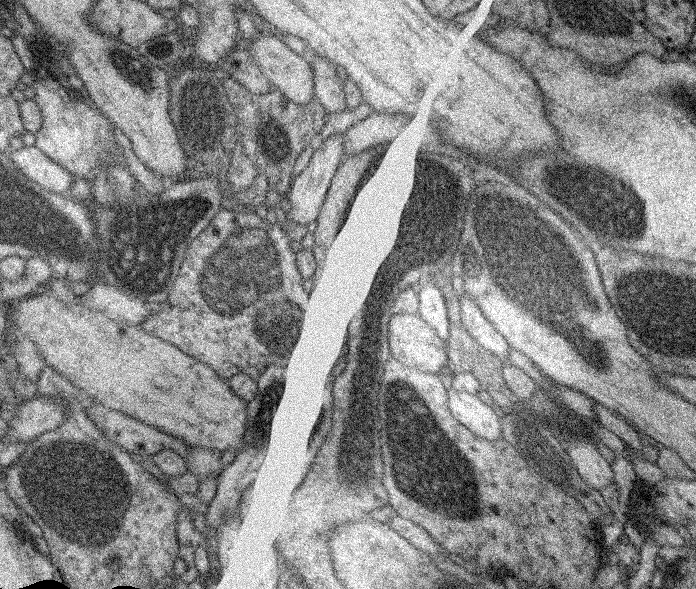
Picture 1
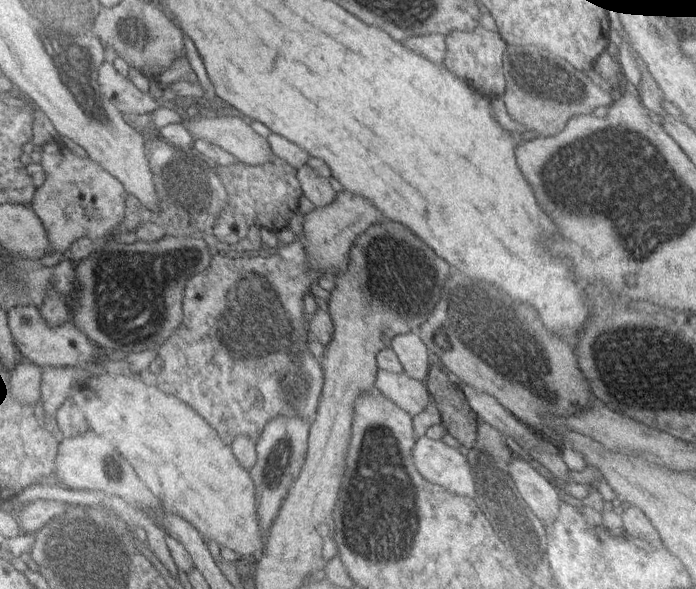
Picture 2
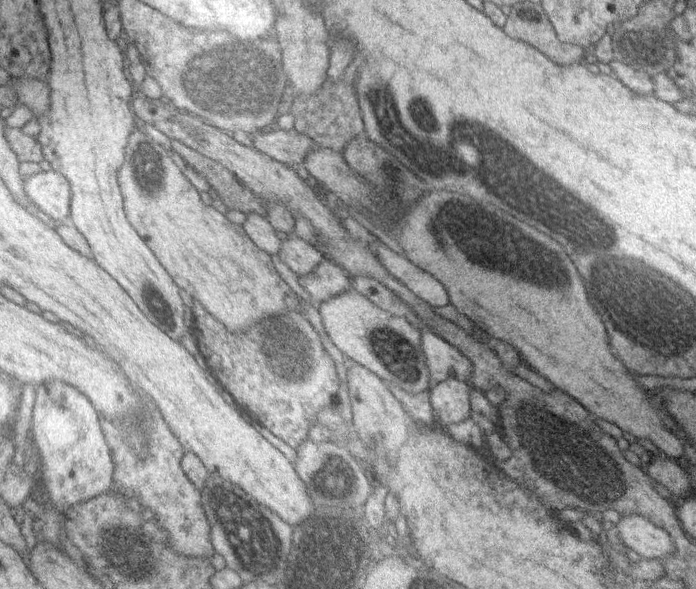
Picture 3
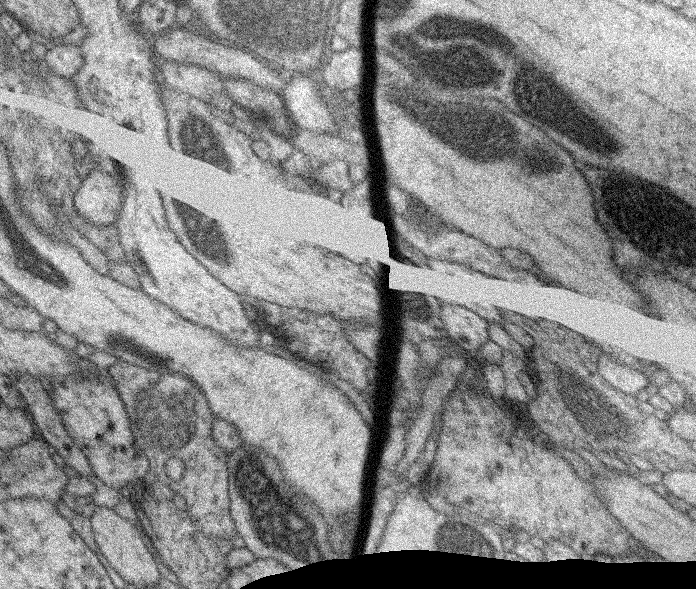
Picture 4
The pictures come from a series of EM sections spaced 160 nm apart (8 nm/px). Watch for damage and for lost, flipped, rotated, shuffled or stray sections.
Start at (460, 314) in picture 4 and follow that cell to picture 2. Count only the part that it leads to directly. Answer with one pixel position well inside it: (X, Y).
(442, 463)

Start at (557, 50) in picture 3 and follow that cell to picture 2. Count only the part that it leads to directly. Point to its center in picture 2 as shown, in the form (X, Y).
(542, 92)

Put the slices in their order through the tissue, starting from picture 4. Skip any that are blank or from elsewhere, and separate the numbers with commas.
4, 3, 1, 2

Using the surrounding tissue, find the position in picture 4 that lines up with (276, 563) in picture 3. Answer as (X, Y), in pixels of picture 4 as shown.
(298, 532)

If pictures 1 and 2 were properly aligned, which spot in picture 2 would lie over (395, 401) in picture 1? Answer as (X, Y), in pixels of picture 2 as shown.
(368, 450)

